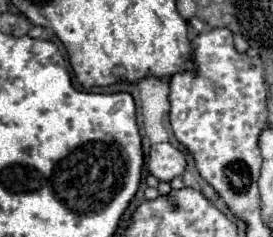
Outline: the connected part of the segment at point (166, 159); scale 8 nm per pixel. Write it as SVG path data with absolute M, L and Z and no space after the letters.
M162 142L162 144L150 146L150 156L148 156L146 166L150 174L156 176L158 180L170 182L174 176L180 176L184 172L186 158L178 148L174 148L168 142Z

